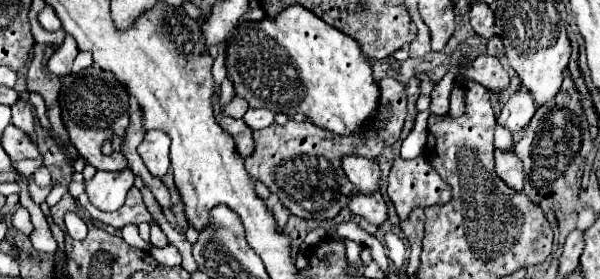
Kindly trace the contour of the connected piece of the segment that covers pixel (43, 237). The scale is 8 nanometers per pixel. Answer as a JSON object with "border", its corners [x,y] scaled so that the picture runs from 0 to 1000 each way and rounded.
{"border":[[[33,631],[30,659],[33,659],[33,674],[37,674],[33,731],[37,731],[37,738],[43,738],[43,753],[47,753],[47,760],[50,760],[50,774],[53,774],[57,839],[50,846],[50,860],[53,860],[57,889],[60,889],[60,896],[67,896],[67,903],[93,910],[93,903],[100,896],[100,875],[97,875],[97,867],[93,867],[93,853],[87,846],[87,832],[83,832],[83,810],[80,810],[80,796],[77,796],[73,760],[70,760],[70,753],[67,753],[67,738],[60,738],[60,731],[53,724],[53,710],[47,703],[47,659],[43,659],[43,638],[40,638],[40,631]]]}

